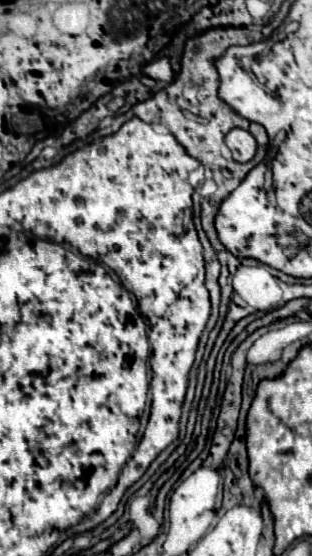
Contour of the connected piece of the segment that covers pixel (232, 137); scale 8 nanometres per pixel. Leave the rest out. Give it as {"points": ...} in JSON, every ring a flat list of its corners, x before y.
{"points":[[233,128,225,136,225,144,229,146,233,160,237,160,237,162,249,162,257,150,255,138,247,130,241,130,241,128]]}

